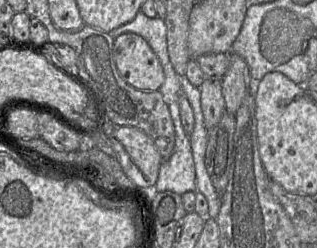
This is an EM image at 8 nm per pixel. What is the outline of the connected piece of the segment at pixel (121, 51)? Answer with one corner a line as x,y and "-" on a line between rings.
128,32
114,40
114,61
121,77
142,91
158,91
165,81
163,67
140,35

